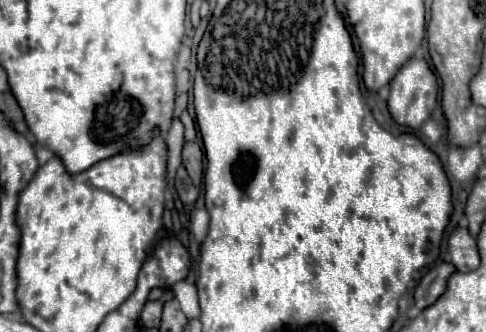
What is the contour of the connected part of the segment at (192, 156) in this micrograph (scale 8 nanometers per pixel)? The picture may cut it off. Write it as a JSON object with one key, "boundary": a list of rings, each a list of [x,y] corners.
{"boundary":[[[185,142],[185,148],[183,148],[183,166],[187,168],[189,178],[193,180],[193,184],[199,188],[201,180],[203,180],[203,152],[201,152],[199,144]]]}

